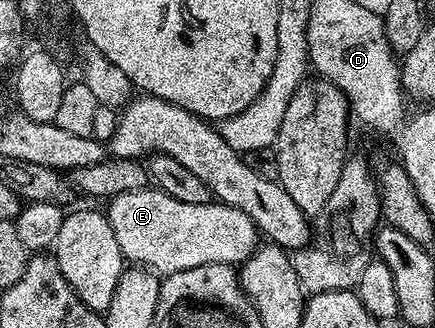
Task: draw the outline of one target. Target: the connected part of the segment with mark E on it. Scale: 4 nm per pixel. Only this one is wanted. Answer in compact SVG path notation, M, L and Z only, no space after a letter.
M156 189L124 191L107 203L111 229L119 241L122 256L130 264L140 265L164 277L183 269L195 269L208 263L240 265L259 246L259 230L242 210L218 201L187 205Z

